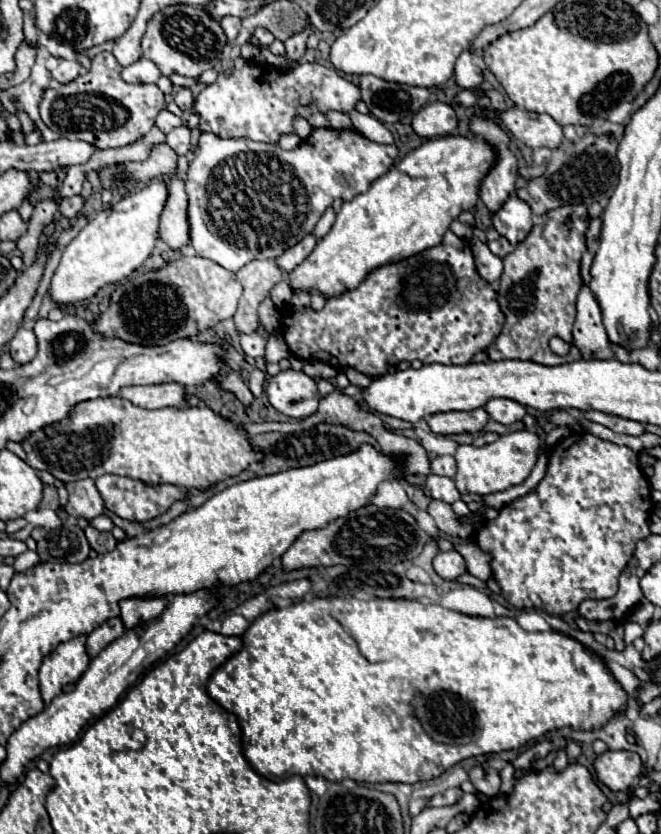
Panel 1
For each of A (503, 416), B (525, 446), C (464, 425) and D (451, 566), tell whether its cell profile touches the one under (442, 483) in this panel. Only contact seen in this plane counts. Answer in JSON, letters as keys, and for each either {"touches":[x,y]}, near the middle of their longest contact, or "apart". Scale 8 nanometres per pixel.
{"A":"apart","B":{"touches":[456,486]},"C":"apart","D":"apart"}

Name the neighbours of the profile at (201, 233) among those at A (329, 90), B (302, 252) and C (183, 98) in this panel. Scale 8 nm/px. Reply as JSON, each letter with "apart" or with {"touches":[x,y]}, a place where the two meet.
{"A":{"touches":[239,138]},"B":{"touches":[294,244]},"C":"apart"}

